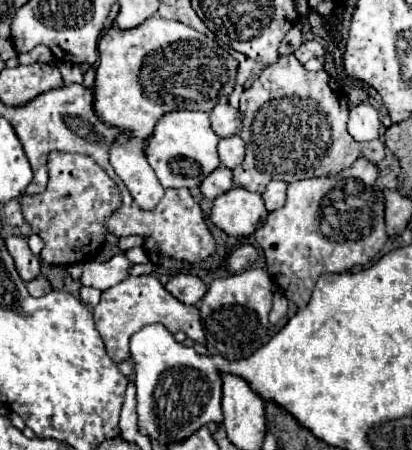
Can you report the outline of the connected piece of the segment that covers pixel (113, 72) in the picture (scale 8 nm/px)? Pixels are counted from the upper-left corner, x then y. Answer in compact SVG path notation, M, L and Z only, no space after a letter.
M152 16L138 28L124 30L124 32L118 28L110 28L100 38L98 52L100 52L100 62L96 68L96 82L94 82L94 110L102 122L122 128L122 138L110 150L110 164L114 166L116 174L120 176L120 180L126 184L126 188L134 196L136 204L144 210L152 210L164 196L164 188L158 182L154 170L150 168L144 156L142 140L152 134L156 122L168 112L174 112L174 110L210 112L220 102L222 92L226 98L234 90L238 62L222 46L218 46L218 42L214 42L206 34L182 22L166 20L160 16Z

